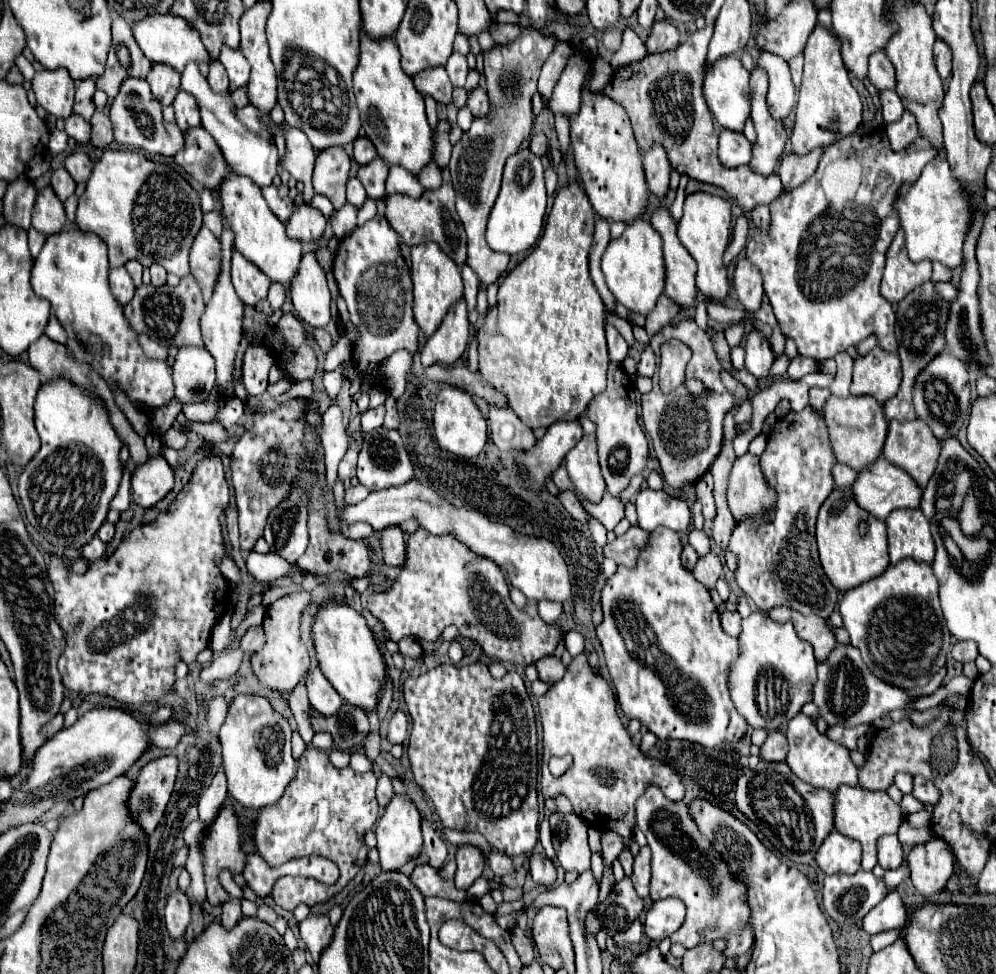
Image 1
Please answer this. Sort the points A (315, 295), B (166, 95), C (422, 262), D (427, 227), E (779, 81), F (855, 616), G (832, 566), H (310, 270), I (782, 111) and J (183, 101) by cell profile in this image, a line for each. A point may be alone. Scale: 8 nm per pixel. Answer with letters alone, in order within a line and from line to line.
A H
B
C
D
E I
F
G
J

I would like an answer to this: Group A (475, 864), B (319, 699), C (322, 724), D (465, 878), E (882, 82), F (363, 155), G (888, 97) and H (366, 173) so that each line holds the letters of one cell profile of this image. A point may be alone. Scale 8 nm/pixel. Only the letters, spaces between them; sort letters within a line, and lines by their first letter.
A D
B
C
E
F
G
H

